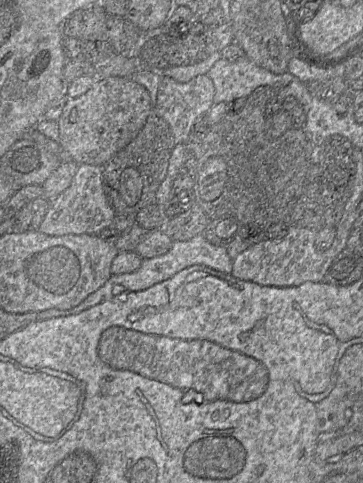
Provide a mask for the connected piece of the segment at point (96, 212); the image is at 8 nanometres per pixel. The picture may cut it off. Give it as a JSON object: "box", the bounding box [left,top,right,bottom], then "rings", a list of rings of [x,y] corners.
{"box":[38,164,115,236],"rings":[[[78,164],[71,185],[49,201],[49,208],[38,231],[50,236],[67,234],[99,235],[111,227],[115,213],[103,190],[103,167]]]}

